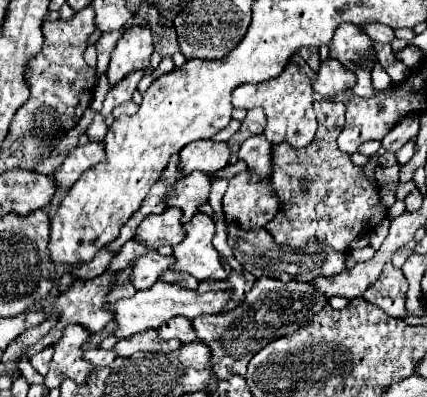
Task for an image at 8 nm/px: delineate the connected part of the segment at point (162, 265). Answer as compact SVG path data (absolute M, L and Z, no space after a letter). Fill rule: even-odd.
M151 251L145 257L139 257L133 265L133 285L139 289L149 289L153 283L159 281L161 273L175 265L175 257L159 255L157 251Z

